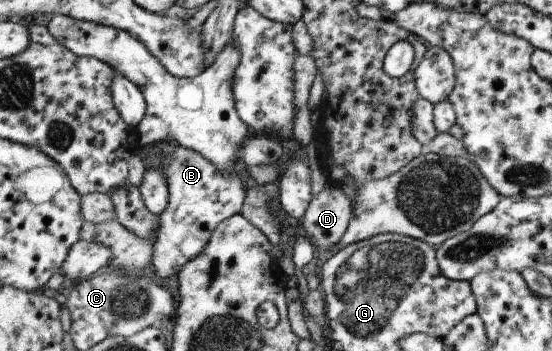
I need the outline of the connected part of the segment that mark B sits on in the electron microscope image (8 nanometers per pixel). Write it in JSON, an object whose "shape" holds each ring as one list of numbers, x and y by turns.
{"shape":[[150,145,140,147,139,155,147,169,160,168,170,186,169,204,161,213,152,263,154,273,160,279,168,279,178,275,188,262,203,254,215,229,225,219,241,213,248,189,244,189,244,183,240,184,240,177,234,170,219,170,216,164,196,150,176,147,170,156,164,156,159,145]]}

